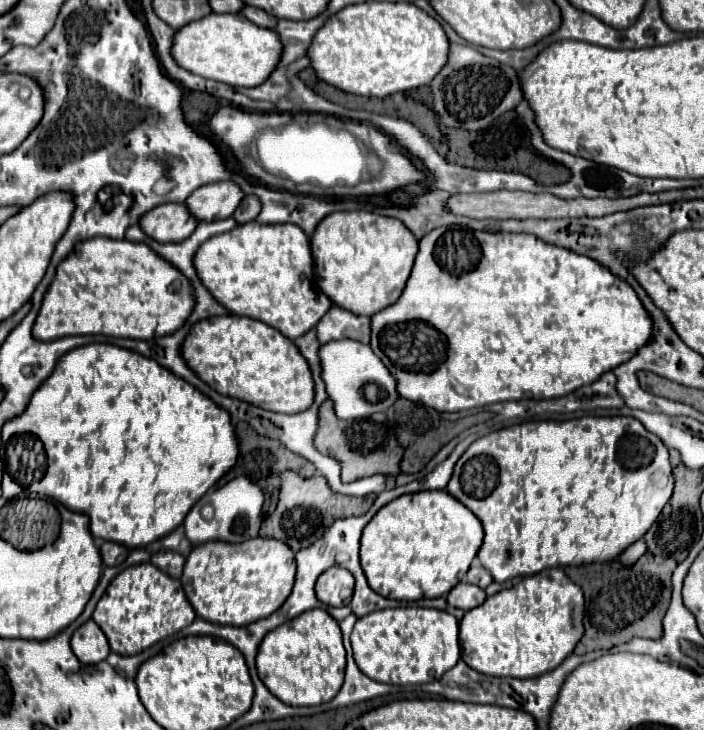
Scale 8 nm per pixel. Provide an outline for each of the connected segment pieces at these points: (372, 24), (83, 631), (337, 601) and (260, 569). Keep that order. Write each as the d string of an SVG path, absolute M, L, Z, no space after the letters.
M376 1L350 5L348 9L342 9L338 15L332 15L332 19L328 19L328 23L316 33L316 39L308 49L308 57L320 79L342 91L366 97L388 97L398 91L428 85L440 73L444 63L448 63L448 55L450 55L450 41L442 25L434 17L430 17L426 11L422 11L412 3L376 3Z
M90 619L82 627L78 627L72 635L72 651L84 665L100 663L108 657L110 647L100 627Z
M330 567L316 581L316 597L330 607L350 605L354 593L354 577L348 569Z
M256 537L240 545L216 541L194 547L186 557L180 581L188 601L192 595L192 607L198 617L218 625L244 627L280 609L294 587L294 573L294 553L288 545L278 539Z

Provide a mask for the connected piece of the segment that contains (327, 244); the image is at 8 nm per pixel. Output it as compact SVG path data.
M368 211L328 215L328 219L314 231L310 243L320 289L334 305L356 315L374 315L394 305L418 253L416 237L400 219Z

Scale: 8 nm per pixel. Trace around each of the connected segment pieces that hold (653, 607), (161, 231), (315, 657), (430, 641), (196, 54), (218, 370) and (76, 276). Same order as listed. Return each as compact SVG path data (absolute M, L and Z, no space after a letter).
M652 553L642 555L634 565L612 561L604 565L596 563L596 567L568 567L568 577L572 577L572 581L582 587L586 597L586 631L574 653L584 655L598 649L612 649L620 643L628 643L634 637L660 639L662 619L670 605L674 569L674 559L654 557Z
M164 203L148 211L140 219L140 227L160 243L178 243L192 235L198 219L188 211L186 203Z
M312 609L276 627L276 631L270 631L264 643L260 643L256 667L272 695L288 705L304 707L332 701L342 687L346 669L346 649L336 619L324 609Z
M402 607L372 611L356 621L350 639L360 671L380 683L418 685L436 681L460 659L458 621L440 609Z
M212 13L200 23L188 23L176 31L174 59L188 71L228 83L232 87L258 87L278 67L282 57L280 35L274 29L264 29L248 21L244 15L218 15Z
M240 315L204 319L188 333L182 357L210 387L256 407L276 413L302 413L314 403L314 379L308 361L294 341L258 319Z
M92 237L88 241L82 241L74 247L72 255L68 255L56 269L56 277L50 285L50 289L46 291L44 295L44 301L42 301L42 309L36 317L36 323L32 327L32 335L40 341L54 341L58 337L68 337L68 335L110 335L110 337L126 337L126 339L154 339L154 337L162 337L162 335L168 335L168 333L174 333L178 331L186 319L190 317L190 313L194 311L194 305L196 305L196 295L194 295L194 289L188 281L188 277L184 277L184 273L180 269L176 269L172 263L168 263L164 257L156 255L156 251L152 251L148 245L144 243L132 243L132 241L126 241L126 239L108 239L108 237Z

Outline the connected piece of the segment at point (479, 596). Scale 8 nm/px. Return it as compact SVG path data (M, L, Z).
M462 581L458 583L450 593L448 593L448 603L458 607L458 609L474 609L478 605L482 605L486 601L486 593L484 589L468 583L468 581Z

